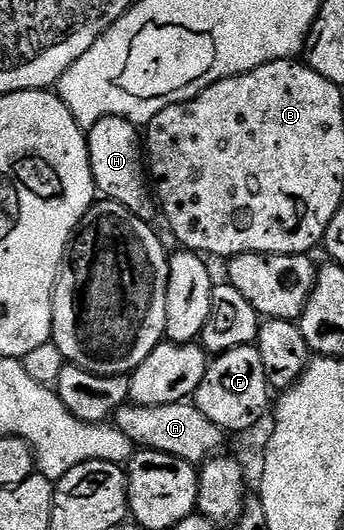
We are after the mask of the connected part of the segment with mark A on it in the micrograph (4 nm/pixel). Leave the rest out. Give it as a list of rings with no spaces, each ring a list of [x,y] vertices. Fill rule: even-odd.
[[[190,401],[161,404],[160,406],[137,406],[128,404],[116,410],[114,425],[118,426],[136,447],[148,450],[160,450],[177,456],[192,464],[202,464],[208,458],[220,453],[219,445],[225,438],[225,432],[209,416],[205,416]]]

